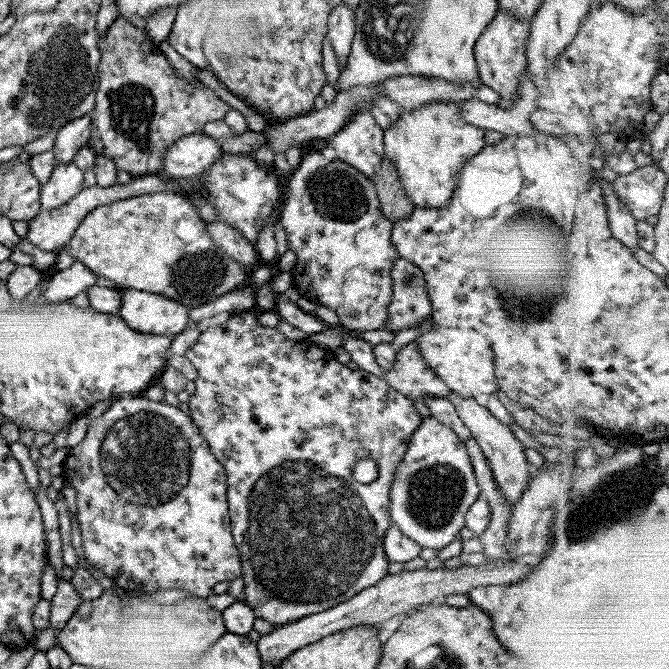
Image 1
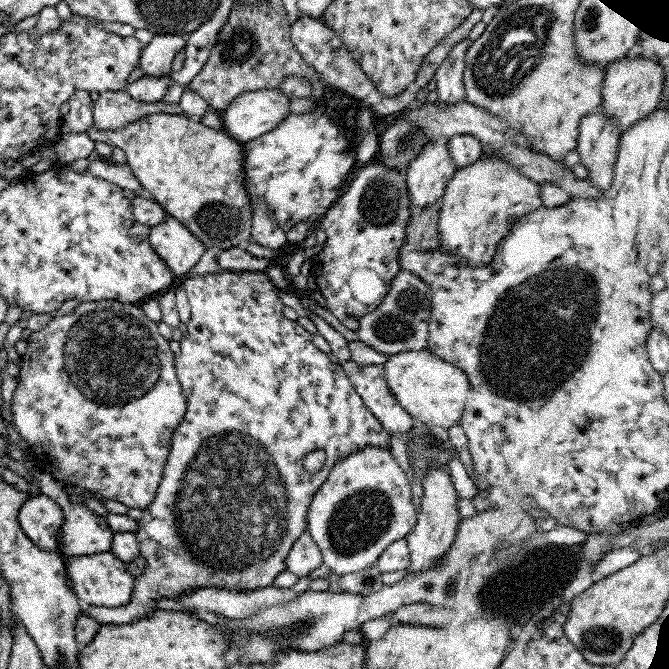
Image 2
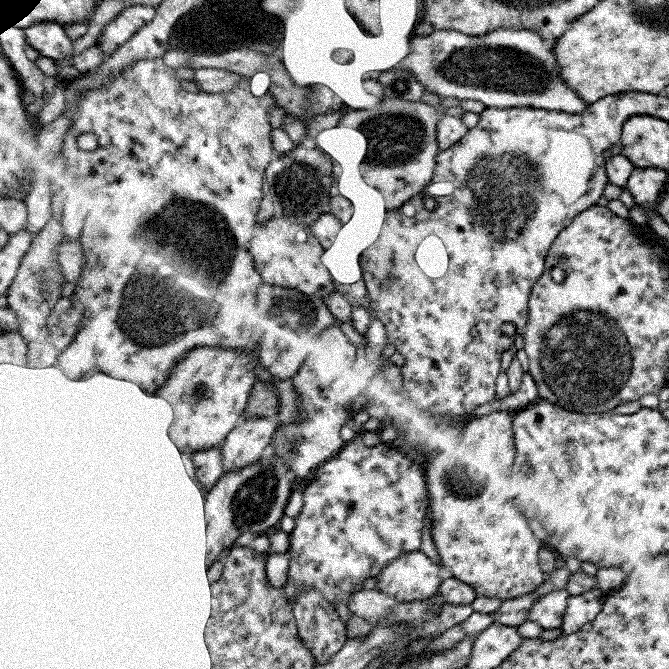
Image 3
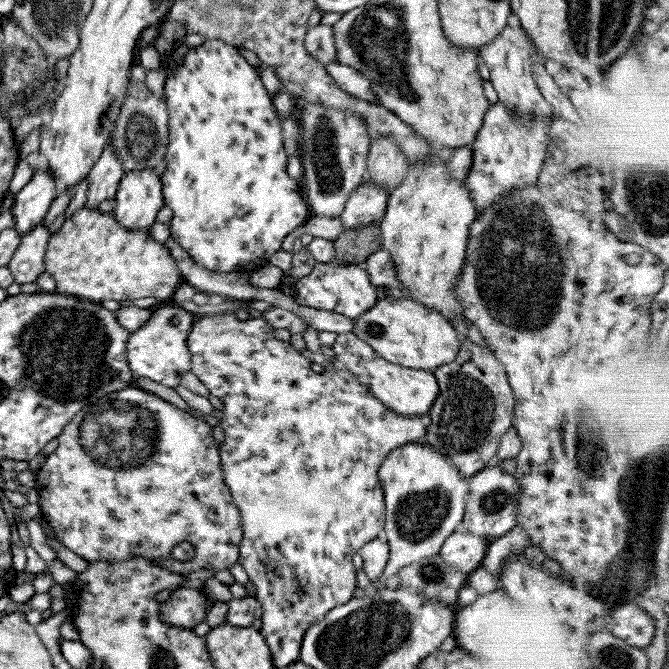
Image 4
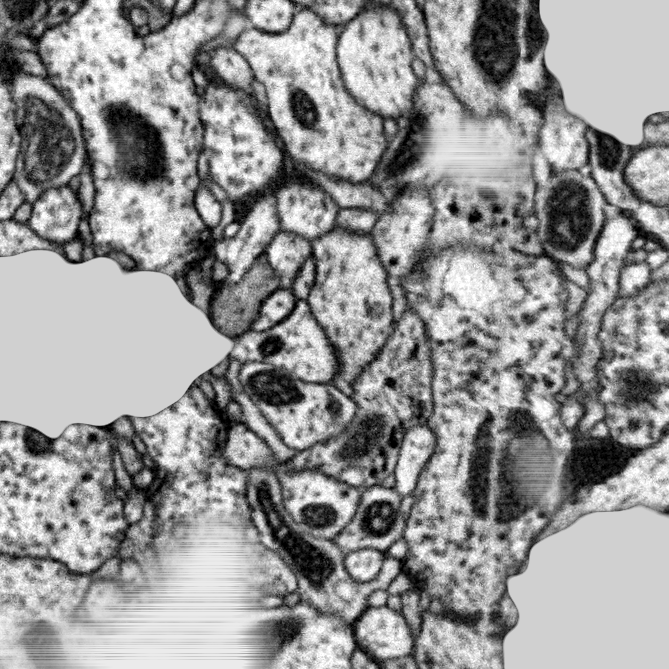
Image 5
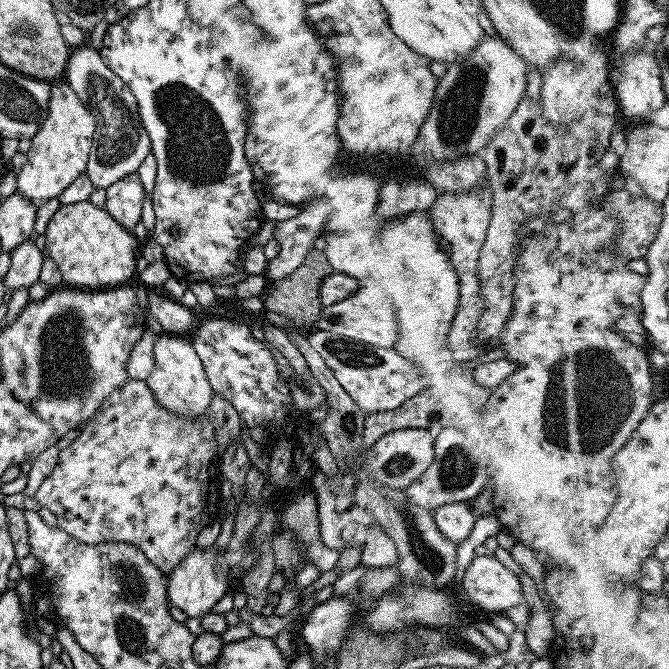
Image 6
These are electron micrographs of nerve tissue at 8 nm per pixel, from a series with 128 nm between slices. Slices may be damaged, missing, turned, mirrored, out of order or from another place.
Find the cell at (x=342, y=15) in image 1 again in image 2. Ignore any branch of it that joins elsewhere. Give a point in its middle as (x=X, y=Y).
(x=448, y=77)

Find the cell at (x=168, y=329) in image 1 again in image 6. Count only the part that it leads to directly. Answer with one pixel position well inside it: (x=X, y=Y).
(x=179, y=380)

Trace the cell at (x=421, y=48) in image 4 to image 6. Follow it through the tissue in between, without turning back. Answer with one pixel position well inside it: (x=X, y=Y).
(x=386, y=95)

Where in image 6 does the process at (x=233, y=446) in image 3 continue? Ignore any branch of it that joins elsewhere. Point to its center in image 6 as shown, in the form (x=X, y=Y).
(x=349, y=254)

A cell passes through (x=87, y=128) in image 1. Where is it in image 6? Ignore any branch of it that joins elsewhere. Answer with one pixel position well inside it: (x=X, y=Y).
(x=16, y=216)

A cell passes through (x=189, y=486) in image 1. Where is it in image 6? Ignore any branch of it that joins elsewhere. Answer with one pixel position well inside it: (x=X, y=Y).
(x=124, y=476)

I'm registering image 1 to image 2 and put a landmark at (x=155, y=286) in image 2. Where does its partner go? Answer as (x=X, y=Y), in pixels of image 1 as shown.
(x=152, y=368)

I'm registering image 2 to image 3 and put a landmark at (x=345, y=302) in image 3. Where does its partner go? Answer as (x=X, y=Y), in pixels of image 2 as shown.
(x=347, y=351)

